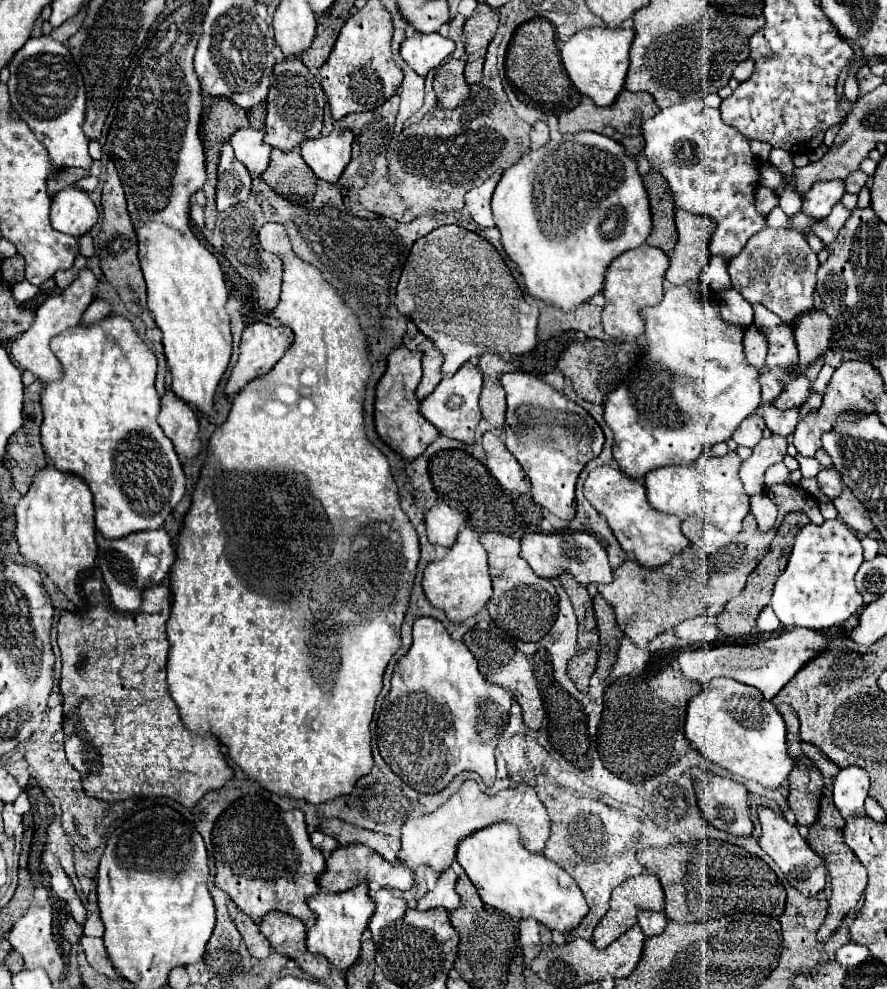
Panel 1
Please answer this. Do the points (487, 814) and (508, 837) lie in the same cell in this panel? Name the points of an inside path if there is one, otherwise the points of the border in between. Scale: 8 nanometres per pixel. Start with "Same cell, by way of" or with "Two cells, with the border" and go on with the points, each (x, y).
Two cells, with the border (459, 842), (471, 836), (474, 832), (478, 832), (479, 829), (507, 822), (518, 827), (521, 843), (530, 852), (542, 853)

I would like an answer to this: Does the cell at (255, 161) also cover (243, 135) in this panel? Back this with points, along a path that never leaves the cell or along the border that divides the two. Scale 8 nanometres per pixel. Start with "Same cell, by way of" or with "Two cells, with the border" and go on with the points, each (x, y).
Same cell, by way of (250, 148)

